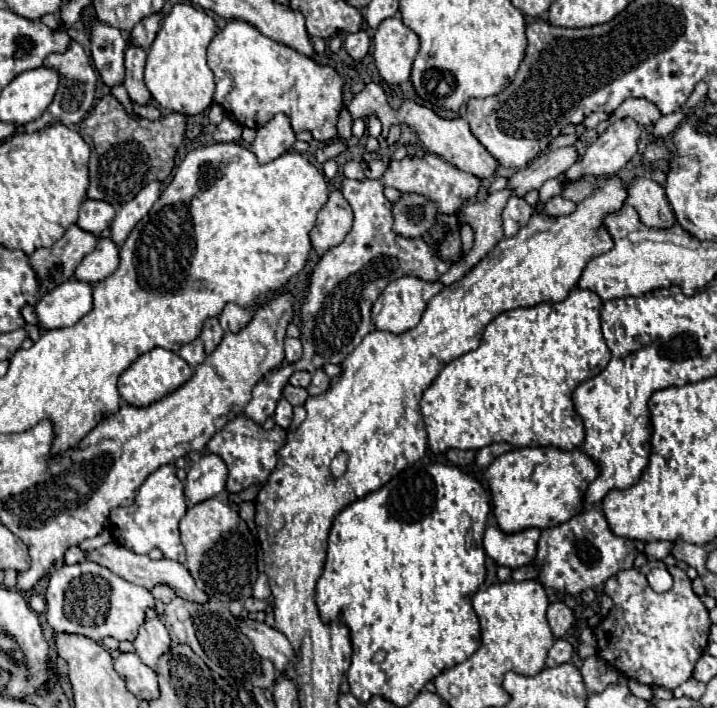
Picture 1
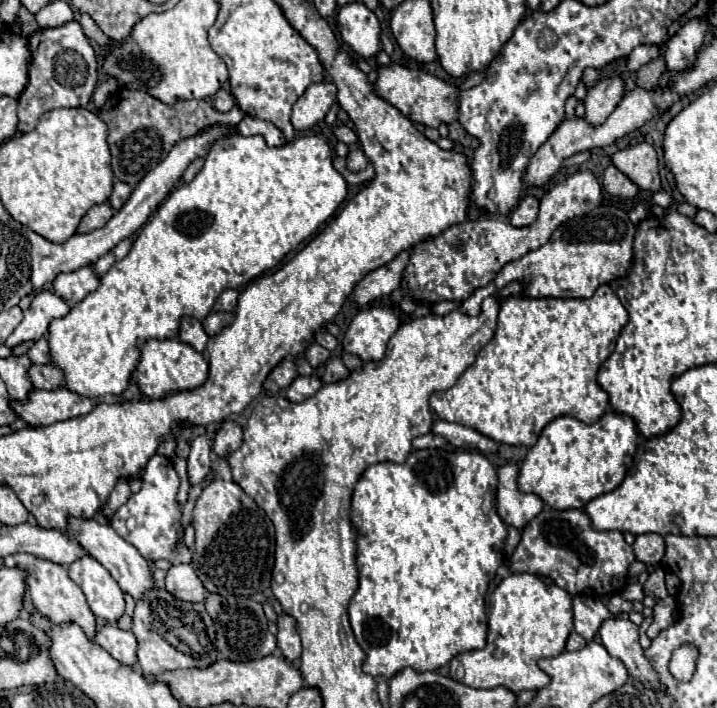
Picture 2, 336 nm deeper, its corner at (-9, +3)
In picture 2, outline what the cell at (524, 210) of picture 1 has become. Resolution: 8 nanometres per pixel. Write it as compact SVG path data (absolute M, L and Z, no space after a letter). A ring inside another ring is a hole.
M525 197L513 209L509 223L513 227L527 227L527 225L531 225L537 219L537 215L539 215L539 201L535 197Z

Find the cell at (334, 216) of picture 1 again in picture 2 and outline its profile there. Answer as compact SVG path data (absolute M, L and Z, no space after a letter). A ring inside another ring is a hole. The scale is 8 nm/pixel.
M353 147L349 151L349 155L347 155L347 167L351 171L357 171L357 169L365 169L367 167L367 157L365 157L365 153L363 153L361 147Z

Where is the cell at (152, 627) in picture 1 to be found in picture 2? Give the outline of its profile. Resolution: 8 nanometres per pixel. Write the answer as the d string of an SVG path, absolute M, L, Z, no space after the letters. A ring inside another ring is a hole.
M69 517L69 525L67 525L69 533L73 533L73 537L81 543L81 547L91 555L95 557L109 573L111 577L119 583L119 587L133 595L133 599L143 599L143 593L147 589L151 589L155 583L153 583L153 573L149 569L149 563L141 557L141 553L131 545L127 543L125 539L121 539L115 529L103 521L97 521L97 519L77 519L77 517Z

